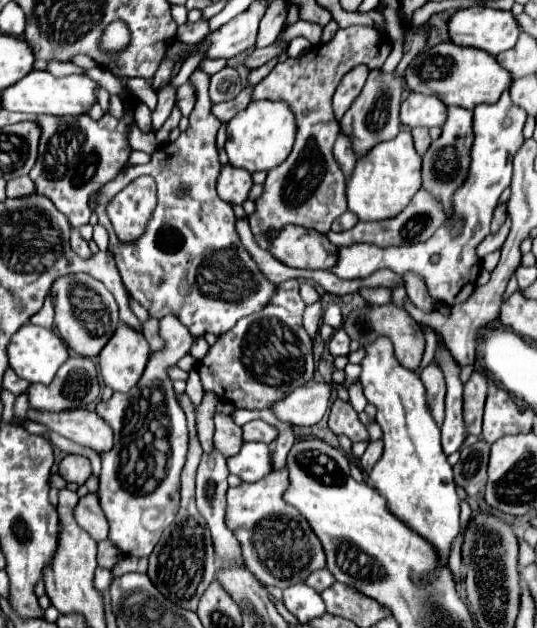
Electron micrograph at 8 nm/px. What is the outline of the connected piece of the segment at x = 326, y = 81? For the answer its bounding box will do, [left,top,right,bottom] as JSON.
[250,26,392,248]

